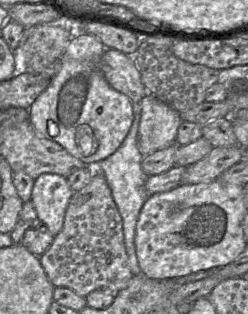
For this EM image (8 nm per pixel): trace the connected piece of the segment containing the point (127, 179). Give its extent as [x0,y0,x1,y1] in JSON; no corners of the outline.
[93,104,149,276]

